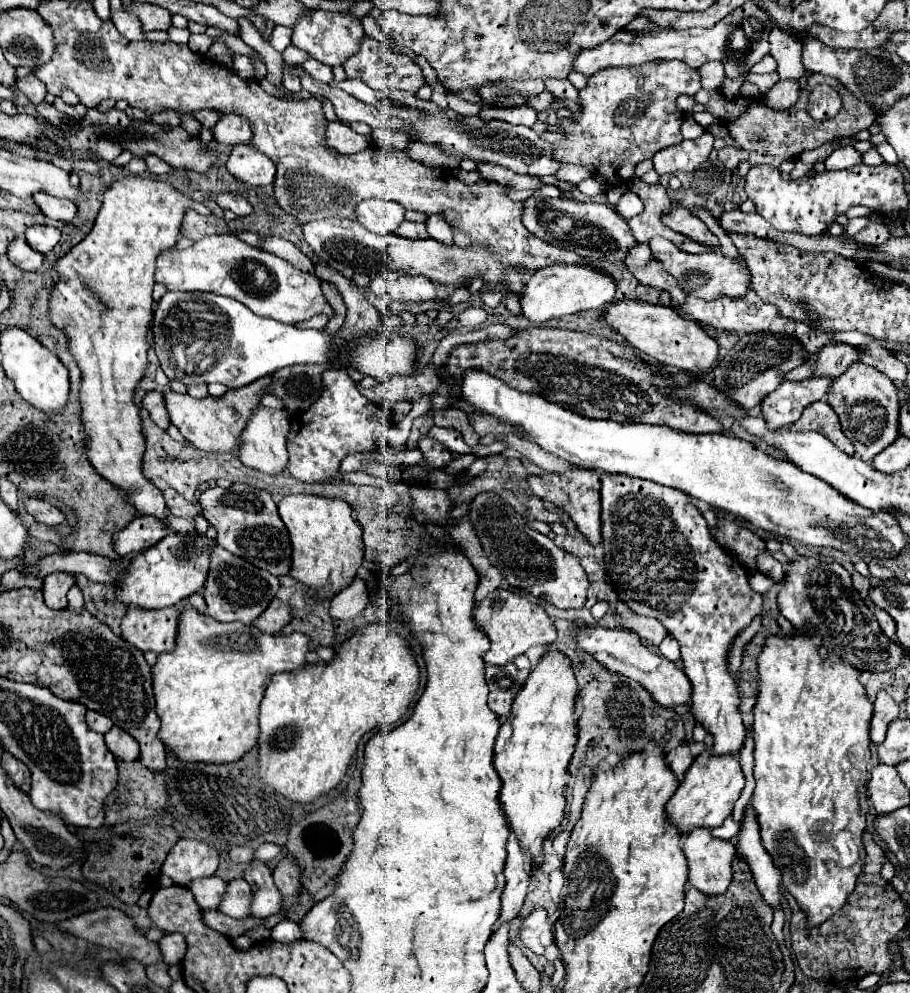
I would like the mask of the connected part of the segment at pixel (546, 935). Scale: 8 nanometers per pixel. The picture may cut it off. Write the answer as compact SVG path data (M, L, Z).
M538 907L534 909L530 915L526 915L522 919L522 927L520 927L520 939L522 943L532 949L534 953L542 955L544 949L552 943L554 933L552 927L548 925L548 913L546 909Z

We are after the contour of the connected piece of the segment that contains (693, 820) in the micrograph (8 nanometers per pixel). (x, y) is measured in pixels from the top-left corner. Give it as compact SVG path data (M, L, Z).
M706 749L704 753L700 753L694 763L690 765L690 769L686 771L680 787L676 789L674 797L668 801L666 811L670 821L674 821L678 825L678 829L682 833L690 833L696 827L720 827L724 823L726 817L732 815L734 803L740 797L740 791L744 789L744 773L740 767L740 761L736 757L736 753L726 755L726 757L714 757L712 749Z

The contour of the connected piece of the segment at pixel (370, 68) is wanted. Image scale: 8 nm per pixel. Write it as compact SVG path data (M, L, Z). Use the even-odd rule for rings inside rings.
M364 35L358 53L354 53L350 59L346 59L342 67L344 67L344 71L346 71L348 77L362 79L368 87L372 87L376 91L402 89L402 91L416 93L426 83L426 79L422 75L422 69L416 65L416 61L410 55L396 53L396 51L388 49L384 43L380 43L378 39L368 37L368 35Z

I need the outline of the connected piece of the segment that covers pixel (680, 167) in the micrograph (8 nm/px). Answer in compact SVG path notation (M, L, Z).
M704 131L694 141L682 141L670 149L662 149L662 153L656 153L652 157L654 169L658 171L658 175L692 171L708 159L712 149L714 149L714 135L710 131Z

